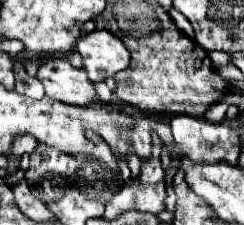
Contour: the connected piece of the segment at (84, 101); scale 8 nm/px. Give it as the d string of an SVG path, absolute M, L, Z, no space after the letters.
M47 58L41 64L37 78L45 86L45 94L51 100L89 106L93 104L91 98L97 94L87 78L87 72L73 68L67 58Z

